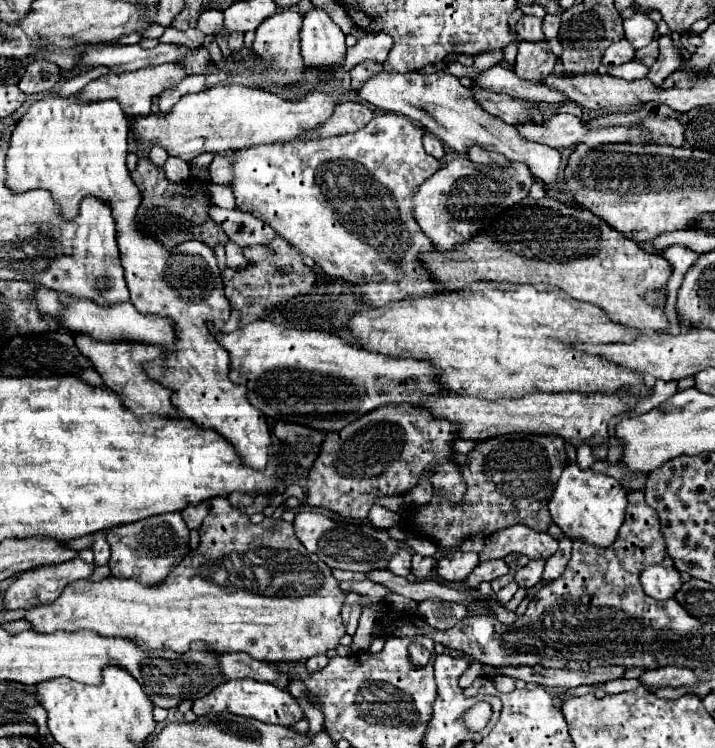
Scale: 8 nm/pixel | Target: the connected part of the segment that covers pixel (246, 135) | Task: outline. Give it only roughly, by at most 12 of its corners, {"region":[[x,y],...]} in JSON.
{"region":[[217,85],[167,115],[135,117],[141,143],[191,161],[293,141],[351,93],[289,101]]}

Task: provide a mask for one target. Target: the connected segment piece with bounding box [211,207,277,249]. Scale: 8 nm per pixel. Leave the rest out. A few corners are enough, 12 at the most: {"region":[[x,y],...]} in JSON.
{"region":[[211,207],[211,219],[241,249],[277,233],[251,213]]}

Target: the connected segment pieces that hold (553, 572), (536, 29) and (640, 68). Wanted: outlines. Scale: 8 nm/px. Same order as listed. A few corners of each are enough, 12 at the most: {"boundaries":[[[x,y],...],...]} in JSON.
{"boundaries":[[[559,539],[559,549],[545,563],[543,581],[559,577],[571,555],[571,539]],[[525,15],[517,23],[523,41],[545,39],[541,19]],[[629,61],[611,69],[623,79],[641,79],[649,73],[645,65]]]}

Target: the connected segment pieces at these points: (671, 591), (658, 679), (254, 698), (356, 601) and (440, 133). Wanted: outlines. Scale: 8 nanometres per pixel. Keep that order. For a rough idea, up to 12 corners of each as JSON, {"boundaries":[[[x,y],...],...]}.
{"boundaries":[[[647,565],[639,577],[653,599],[669,599],[679,591],[675,567]],[[687,667],[645,671],[647,687],[691,687],[699,683]],[[225,681],[193,701],[193,713],[229,711],[291,727],[303,719],[283,689]],[[347,591],[341,615],[347,633],[355,635],[361,595]],[[447,73],[369,77],[357,95],[559,183],[555,147],[527,141]]]}

